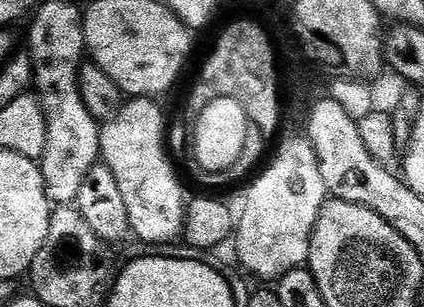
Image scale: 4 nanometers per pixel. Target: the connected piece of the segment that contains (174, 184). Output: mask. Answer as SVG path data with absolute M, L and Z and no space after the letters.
M151 98L128 99L115 119L102 125L99 155L117 178L134 239L144 244L174 244L184 235L189 200L183 197L179 176L167 157L167 124L155 104Z

